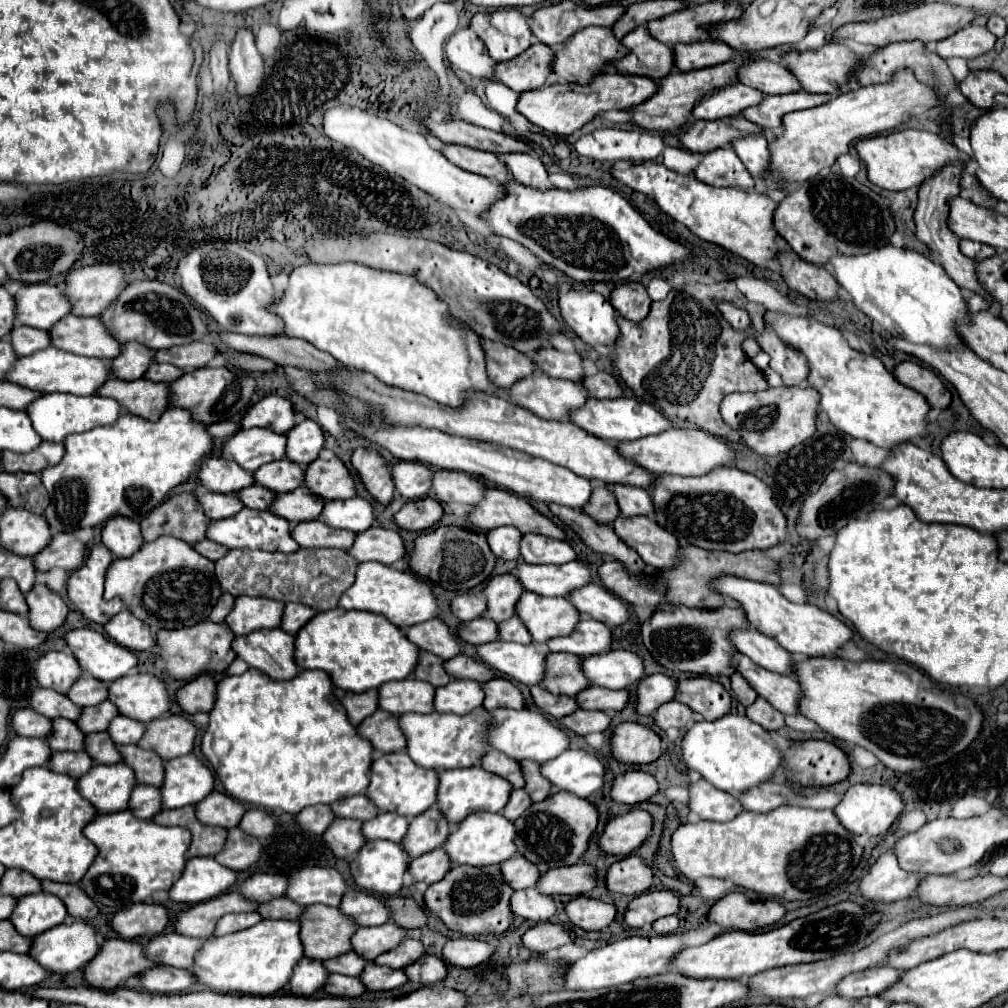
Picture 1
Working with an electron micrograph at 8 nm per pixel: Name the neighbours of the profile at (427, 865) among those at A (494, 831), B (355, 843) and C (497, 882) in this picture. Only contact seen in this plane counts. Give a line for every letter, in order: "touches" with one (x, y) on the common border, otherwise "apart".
A: touches (447, 855)
B: apart
C: touches (443, 877)

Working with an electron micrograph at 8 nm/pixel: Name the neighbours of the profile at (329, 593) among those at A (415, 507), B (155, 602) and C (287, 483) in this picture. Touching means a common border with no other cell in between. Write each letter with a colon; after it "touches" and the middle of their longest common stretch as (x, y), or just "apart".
A: apart
B: touches (216, 578)
C: apart

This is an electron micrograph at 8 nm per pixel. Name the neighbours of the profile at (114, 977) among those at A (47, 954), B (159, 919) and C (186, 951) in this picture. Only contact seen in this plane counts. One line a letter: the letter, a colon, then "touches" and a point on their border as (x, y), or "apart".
A: touches (95, 955)
B: touches (126, 938)
C: touches (149, 957)

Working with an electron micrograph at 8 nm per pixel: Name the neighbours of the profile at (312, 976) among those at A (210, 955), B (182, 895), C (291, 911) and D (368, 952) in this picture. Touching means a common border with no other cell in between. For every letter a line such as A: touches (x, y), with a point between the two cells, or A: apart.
A: touches (293, 971)
B: apart
C: apart
D: apart

